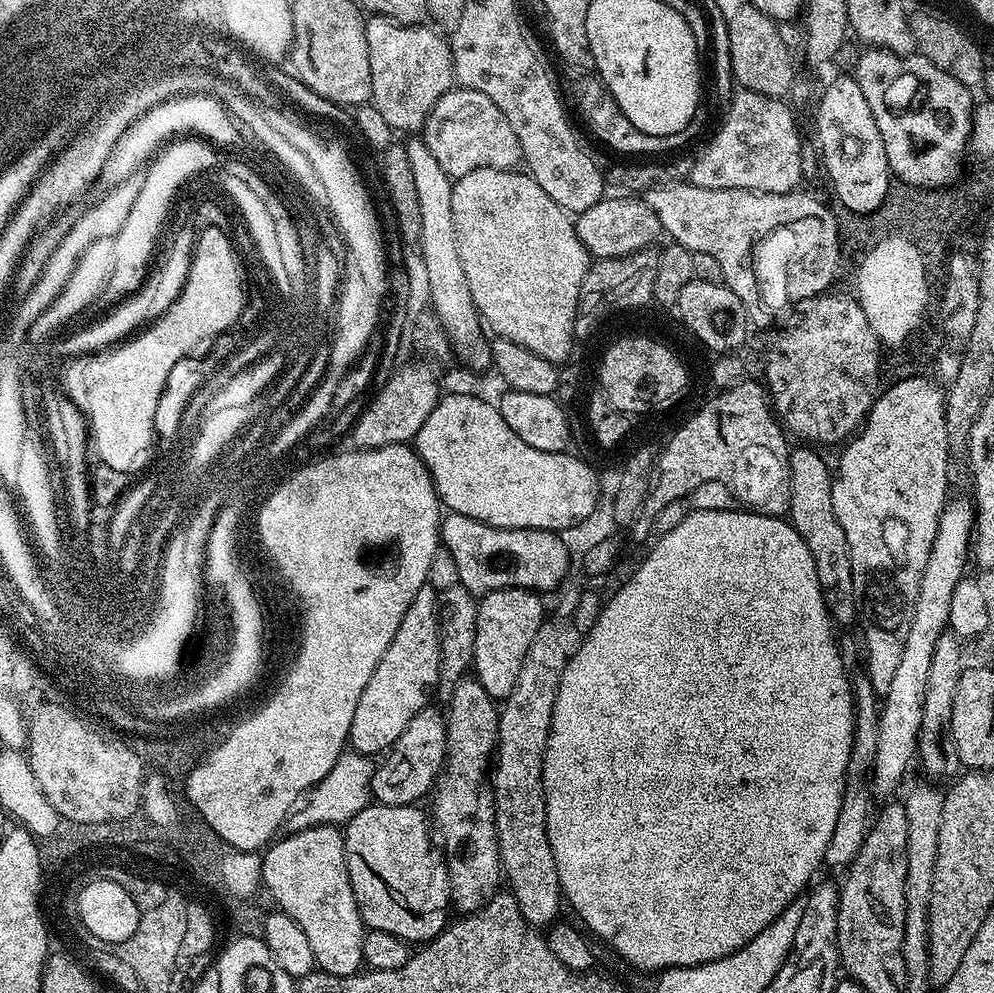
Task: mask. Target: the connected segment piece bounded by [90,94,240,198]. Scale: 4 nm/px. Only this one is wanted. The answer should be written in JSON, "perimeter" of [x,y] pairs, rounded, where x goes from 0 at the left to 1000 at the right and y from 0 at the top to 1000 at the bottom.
{"perimeter":[[[190,95],[188,97],[177,97],[174,101],[168,101],[159,107],[155,107],[155,111],[151,111],[145,115],[143,119],[139,119],[133,124],[131,128],[125,132],[123,139],[119,139],[119,143],[115,143],[115,151],[111,151],[111,159],[107,159],[107,163],[103,165],[103,175],[99,175],[97,184],[94,185],[91,190],[92,196],[95,195],[97,199],[104,199],[107,195],[111,195],[111,191],[115,191],[123,183],[127,183],[127,179],[138,176],[166,146],[176,142],[178,139],[188,137],[189,130],[196,130],[200,133],[210,133],[210,137],[215,137],[219,141],[237,141],[241,132],[233,130],[233,125],[229,123],[230,117],[223,117],[226,104],[219,101],[216,96],[207,96],[208,95]]]}

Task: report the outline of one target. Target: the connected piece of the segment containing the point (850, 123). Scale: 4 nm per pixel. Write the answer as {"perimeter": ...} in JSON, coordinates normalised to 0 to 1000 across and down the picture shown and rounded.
{"perimeter":[[[846,75],[823,97],[823,103],[825,103],[821,109],[821,137],[825,140],[823,153],[827,158],[828,172],[829,169],[833,172],[833,181],[841,192],[840,200],[857,213],[870,215],[883,211],[883,207],[887,207],[887,203],[893,198],[895,174],[891,163],[891,147],[887,147],[883,123],[879,123],[879,115],[867,95],[867,87],[863,87],[863,83],[856,76]]]}

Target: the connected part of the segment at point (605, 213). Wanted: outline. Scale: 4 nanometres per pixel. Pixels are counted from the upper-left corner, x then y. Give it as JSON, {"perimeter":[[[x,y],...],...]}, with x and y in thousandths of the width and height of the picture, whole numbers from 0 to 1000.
{"perimeter":[[[636,195],[616,196],[594,207],[594,211],[582,215],[577,222],[586,248],[590,248],[593,259],[601,262],[645,254],[647,250],[657,249],[661,245],[659,242],[666,238],[662,216],[658,216],[647,200]]]}

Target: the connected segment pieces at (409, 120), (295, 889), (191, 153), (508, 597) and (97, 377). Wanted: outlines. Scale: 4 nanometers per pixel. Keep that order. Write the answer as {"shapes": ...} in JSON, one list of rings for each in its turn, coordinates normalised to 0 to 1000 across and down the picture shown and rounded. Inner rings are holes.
{"shapes":[[[[374,14],[369,17],[368,45],[371,46],[372,76],[375,83],[372,103],[380,111],[380,115],[384,115],[388,123],[392,123],[392,127],[399,134],[422,134],[427,128],[433,111],[437,111],[441,99],[445,99],[445,95],[449,95],[457,87],[454,43],[438,27],[427,27],[426,23],[400,24],[391,16]]],[[[326,830],[298,835],[287,842],[287,846],[271,849],[265,859],[265,893],[268,896],[270,893],[278,909],[275,911],[304,933],[312,954],[316,956],[321,978],[337,983],[357,983],[367,974],[368,936],[348,876],[346,839],[339,831]]],[[[181,140],[170,144],[148,166],[144,174],[144,188],[139,191],[139,200],[135,202],[135,208],[123,230],[115,239],[117,248],[117,263],[110,276],[109,287],[102,294],[100,305],[108,308],[116,307],[118,304],[138,294],[142,286],[146,285],[151,274],[151,267],[154,265],[153,257],[157,254],[157,241],[165,230],[165,225],[170,225],[171,219],[167,216],[169,209],[169,197],[173,197],[173,189],[189,177],[189,173],[197,173],[197,169],[205,169],[205,165],[212,164],[213,153],[206,147],[200,145],[185,145]],[[153,262],[153,263],[152,263]],[[149,265],[150,268],[149,268]]],[[[506,592],[482,601],[483,613],[475,664],[477,681],[489,699],[493,699],[500,707],[506,707],[513,695],[517,695],[517,687],[521,687],[521,675],[525,675],[525,667],[529,663],[529,655],[533,655],[533,647],[537,647],[543,629],[549,623],[547,608],[543,604],[546,603],[531,592]]],[[[195,250],[186,286],[175,305],[163,315],[160,321],[153,322],[144,332],[118,345],[112,352],[102,352],[96,356],[80,356],[75,360],[76,371],[69,374],[69,392],[74,396],[72,404],[85,417],[91,432],[92,450],[96,458],[97,455],[101,458],[100,466],[115,469],[115,473],[123,473],[130,477],[136,477],[146,470],[149,454],[153,450],[149,445],[149,435],[153,430],[151,413],[155,410],[158,396],[162,396],[161,388],[165,387],[167,369],[175,365],[175,362],[181,363],[181,358],[185,353],[198,353],[199,348],[216,346],[222,338],[226,337],[225,326],[229,328],[237,326],[235,320],[239,313],[241,289],[236,263],[230,259],[230,254],[229,250]]]]}

